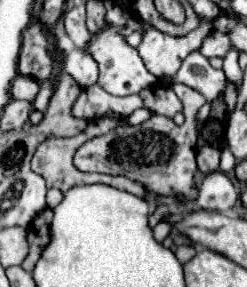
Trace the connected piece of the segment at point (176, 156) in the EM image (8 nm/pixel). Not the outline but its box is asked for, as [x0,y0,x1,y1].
[75,86,205,198]

